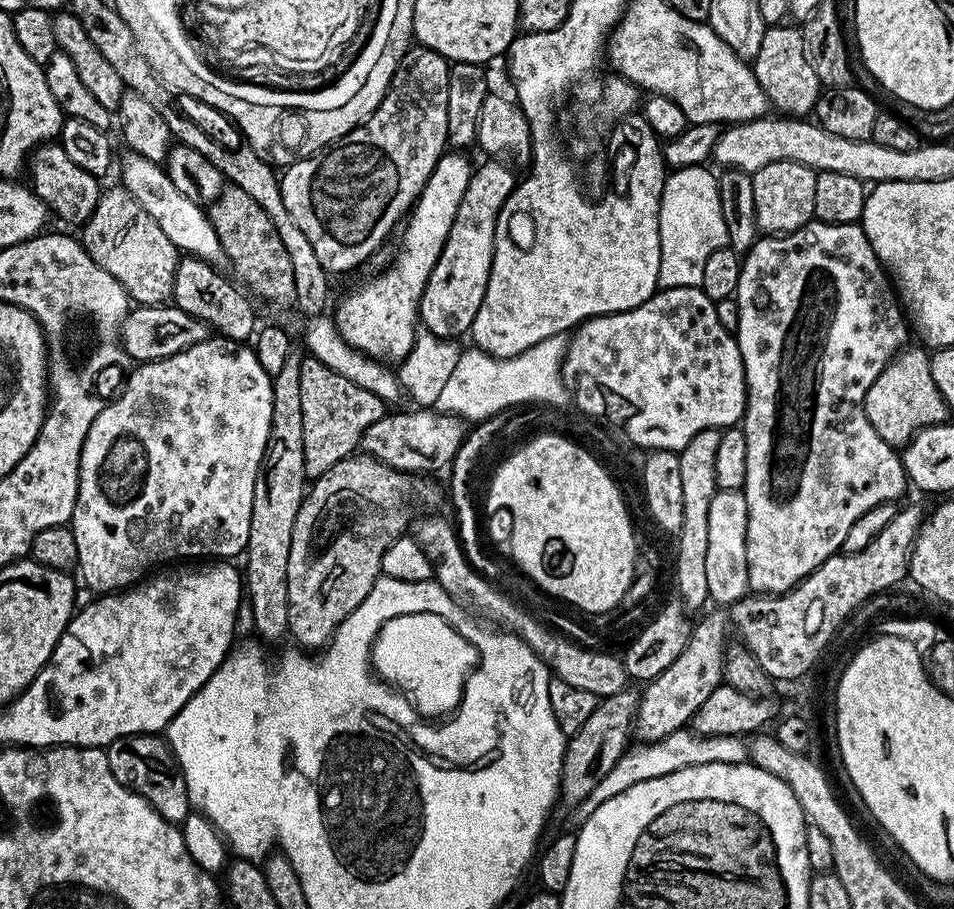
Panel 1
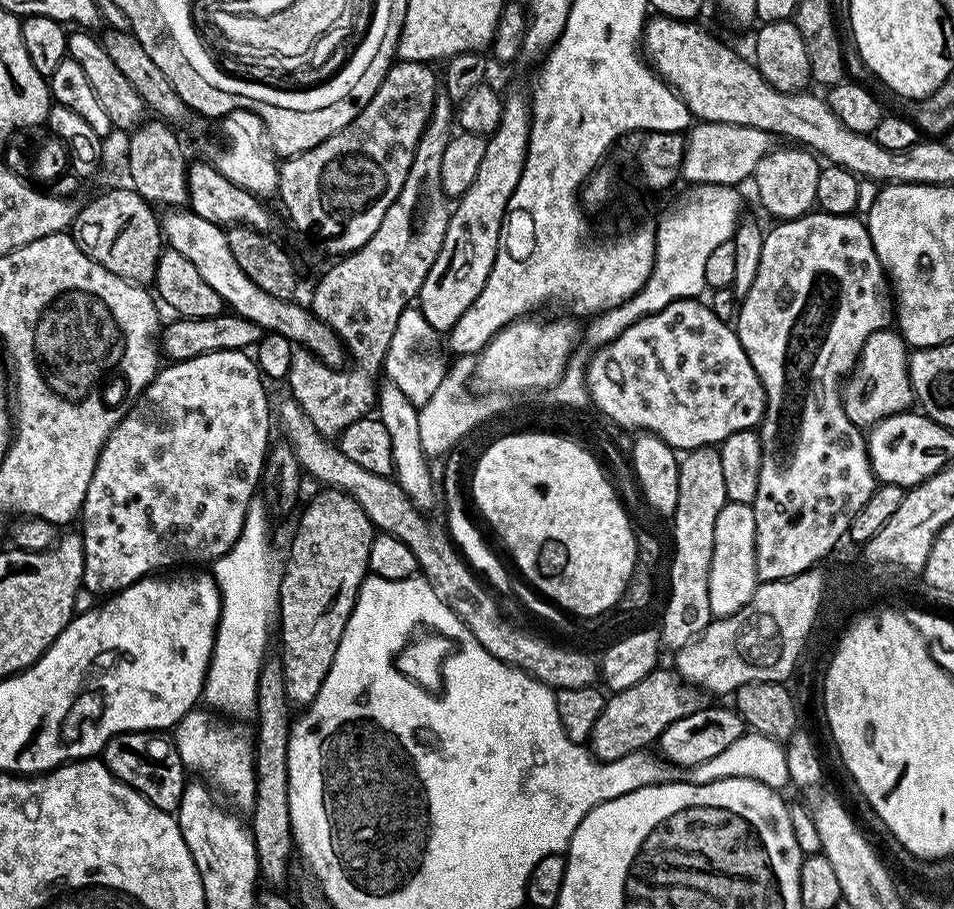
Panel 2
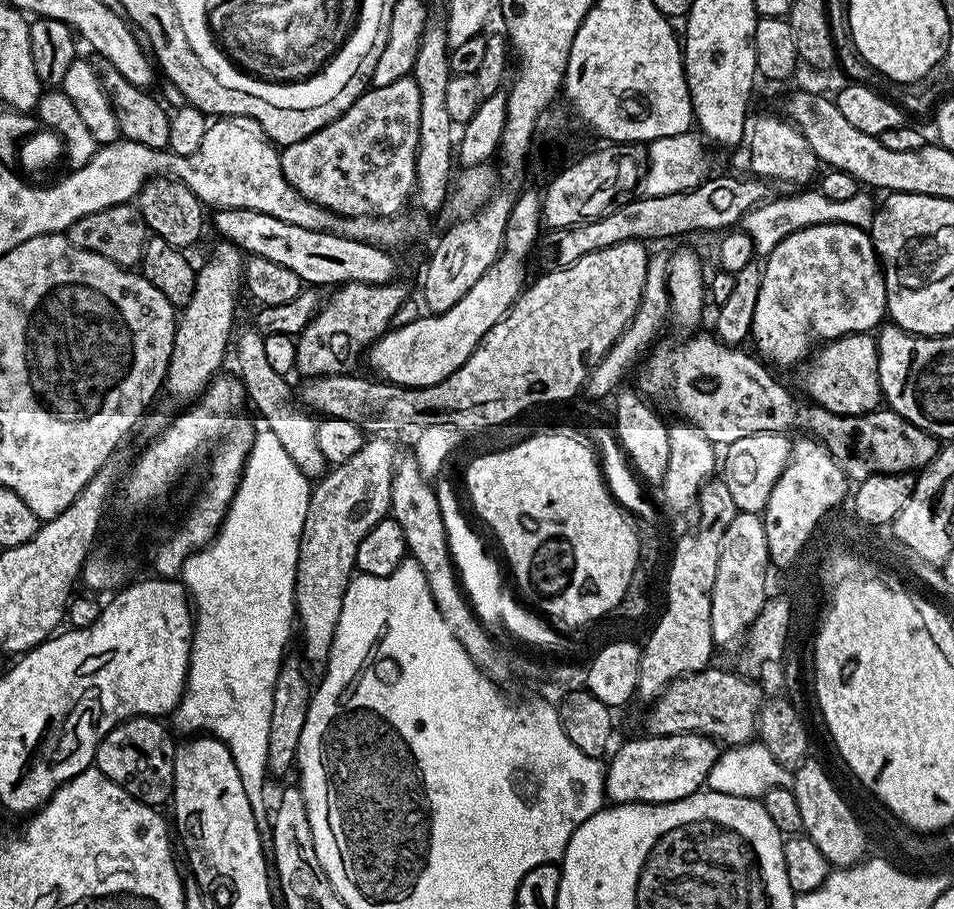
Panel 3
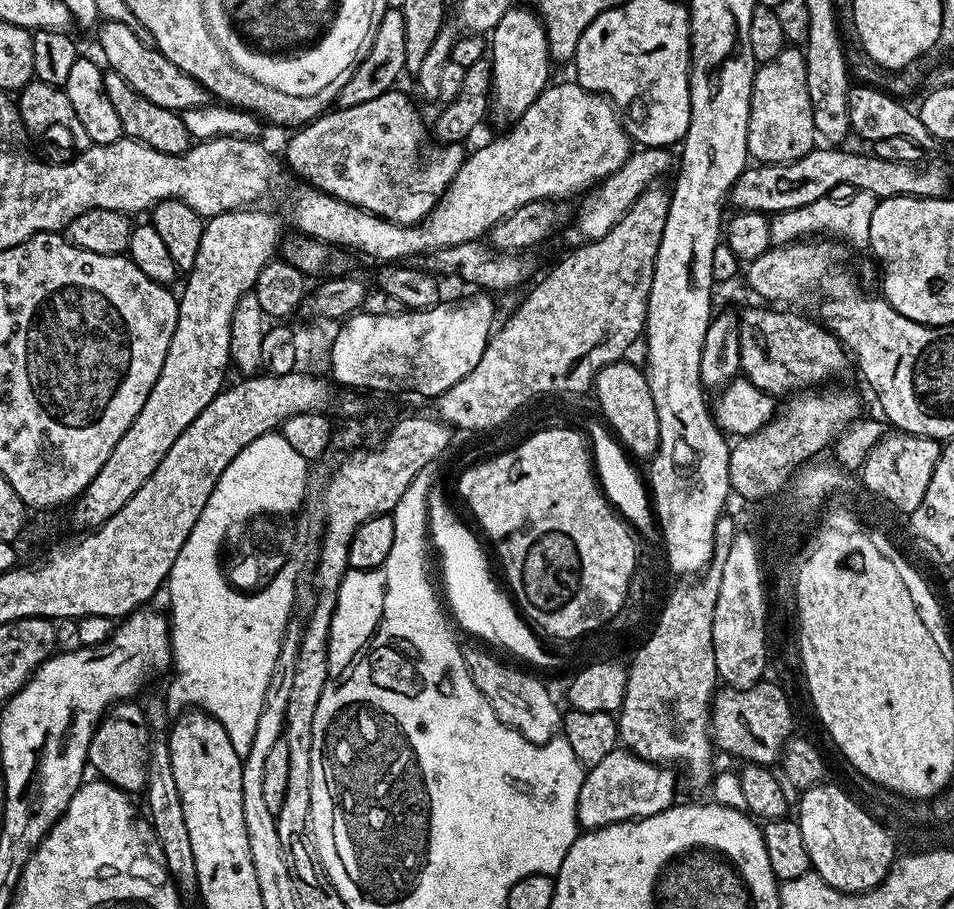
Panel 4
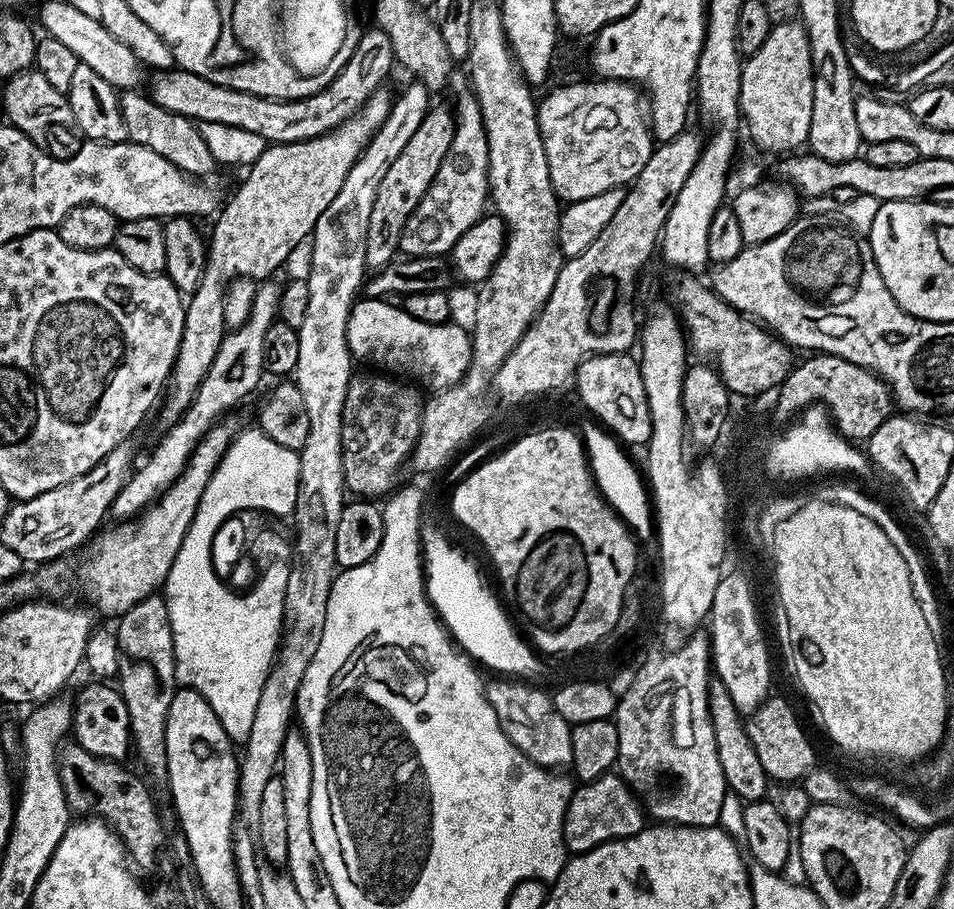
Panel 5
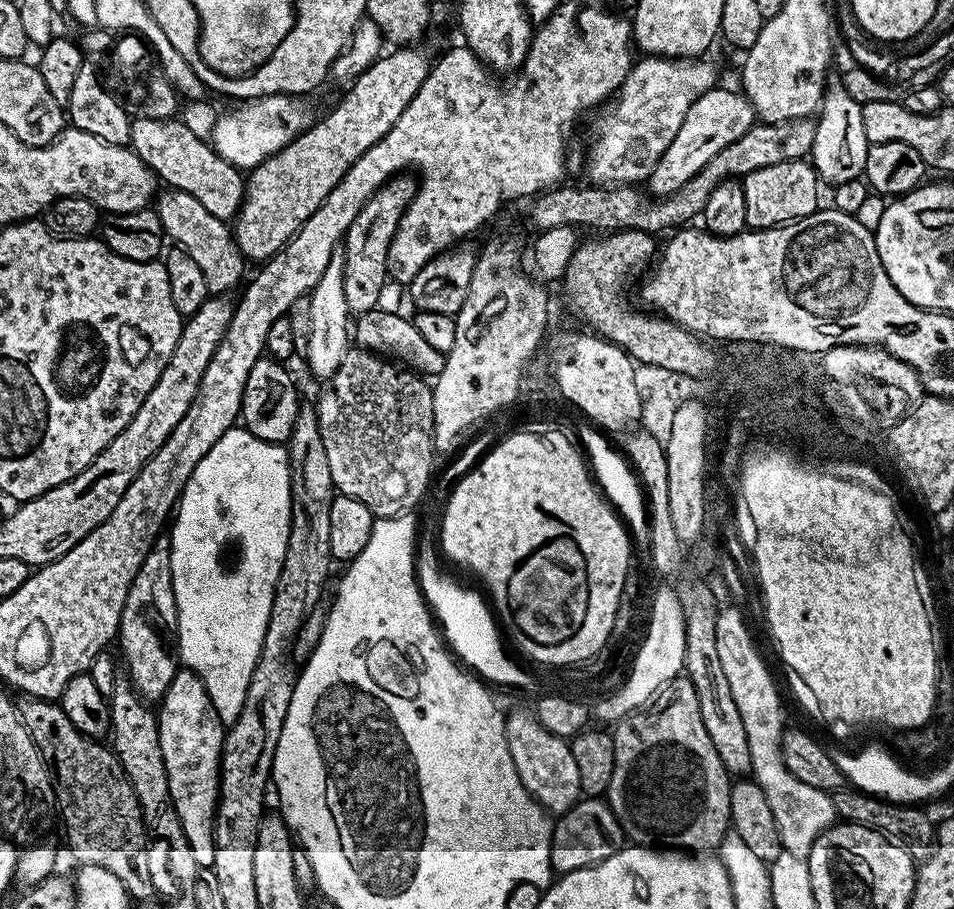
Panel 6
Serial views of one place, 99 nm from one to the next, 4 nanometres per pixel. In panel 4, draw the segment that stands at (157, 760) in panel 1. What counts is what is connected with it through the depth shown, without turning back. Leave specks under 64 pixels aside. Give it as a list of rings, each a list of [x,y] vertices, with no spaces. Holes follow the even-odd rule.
[[[122,700],[112,705],[104,713],[100,725],[94,730],[94,738],[90,738],[88,764],[97,777],[108,781],[114,787],[129,794],[143,793],[148,781],[148,763],[150,762],[150,746],[153,730],[148,724],[148,716],[143,707],[132,700]]]

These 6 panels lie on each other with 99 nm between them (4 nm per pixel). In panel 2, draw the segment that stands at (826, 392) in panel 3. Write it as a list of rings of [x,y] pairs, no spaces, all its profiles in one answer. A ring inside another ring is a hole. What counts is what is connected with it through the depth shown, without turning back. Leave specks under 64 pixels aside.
[[[896,330],[870,334],[860,351],[855,371],[843,381],[842,399],[846,418],[857,426],[871,426],[888,416],[909,411],[913,407],[912,383],[908,377],[909,345]]]

